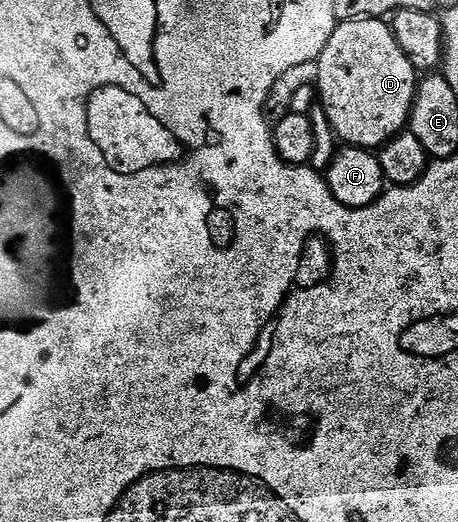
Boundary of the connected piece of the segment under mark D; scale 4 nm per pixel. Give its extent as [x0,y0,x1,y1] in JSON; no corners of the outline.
[317,20,417,151]

